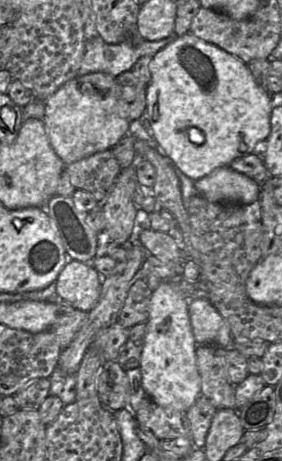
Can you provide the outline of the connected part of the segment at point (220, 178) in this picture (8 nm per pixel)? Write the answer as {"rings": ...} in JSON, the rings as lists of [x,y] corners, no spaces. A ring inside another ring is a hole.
{"rings":[[[230,166],[219,167],[194,181],[198,194],[213,203],[250,204],[259,200],[260,185]]]}

